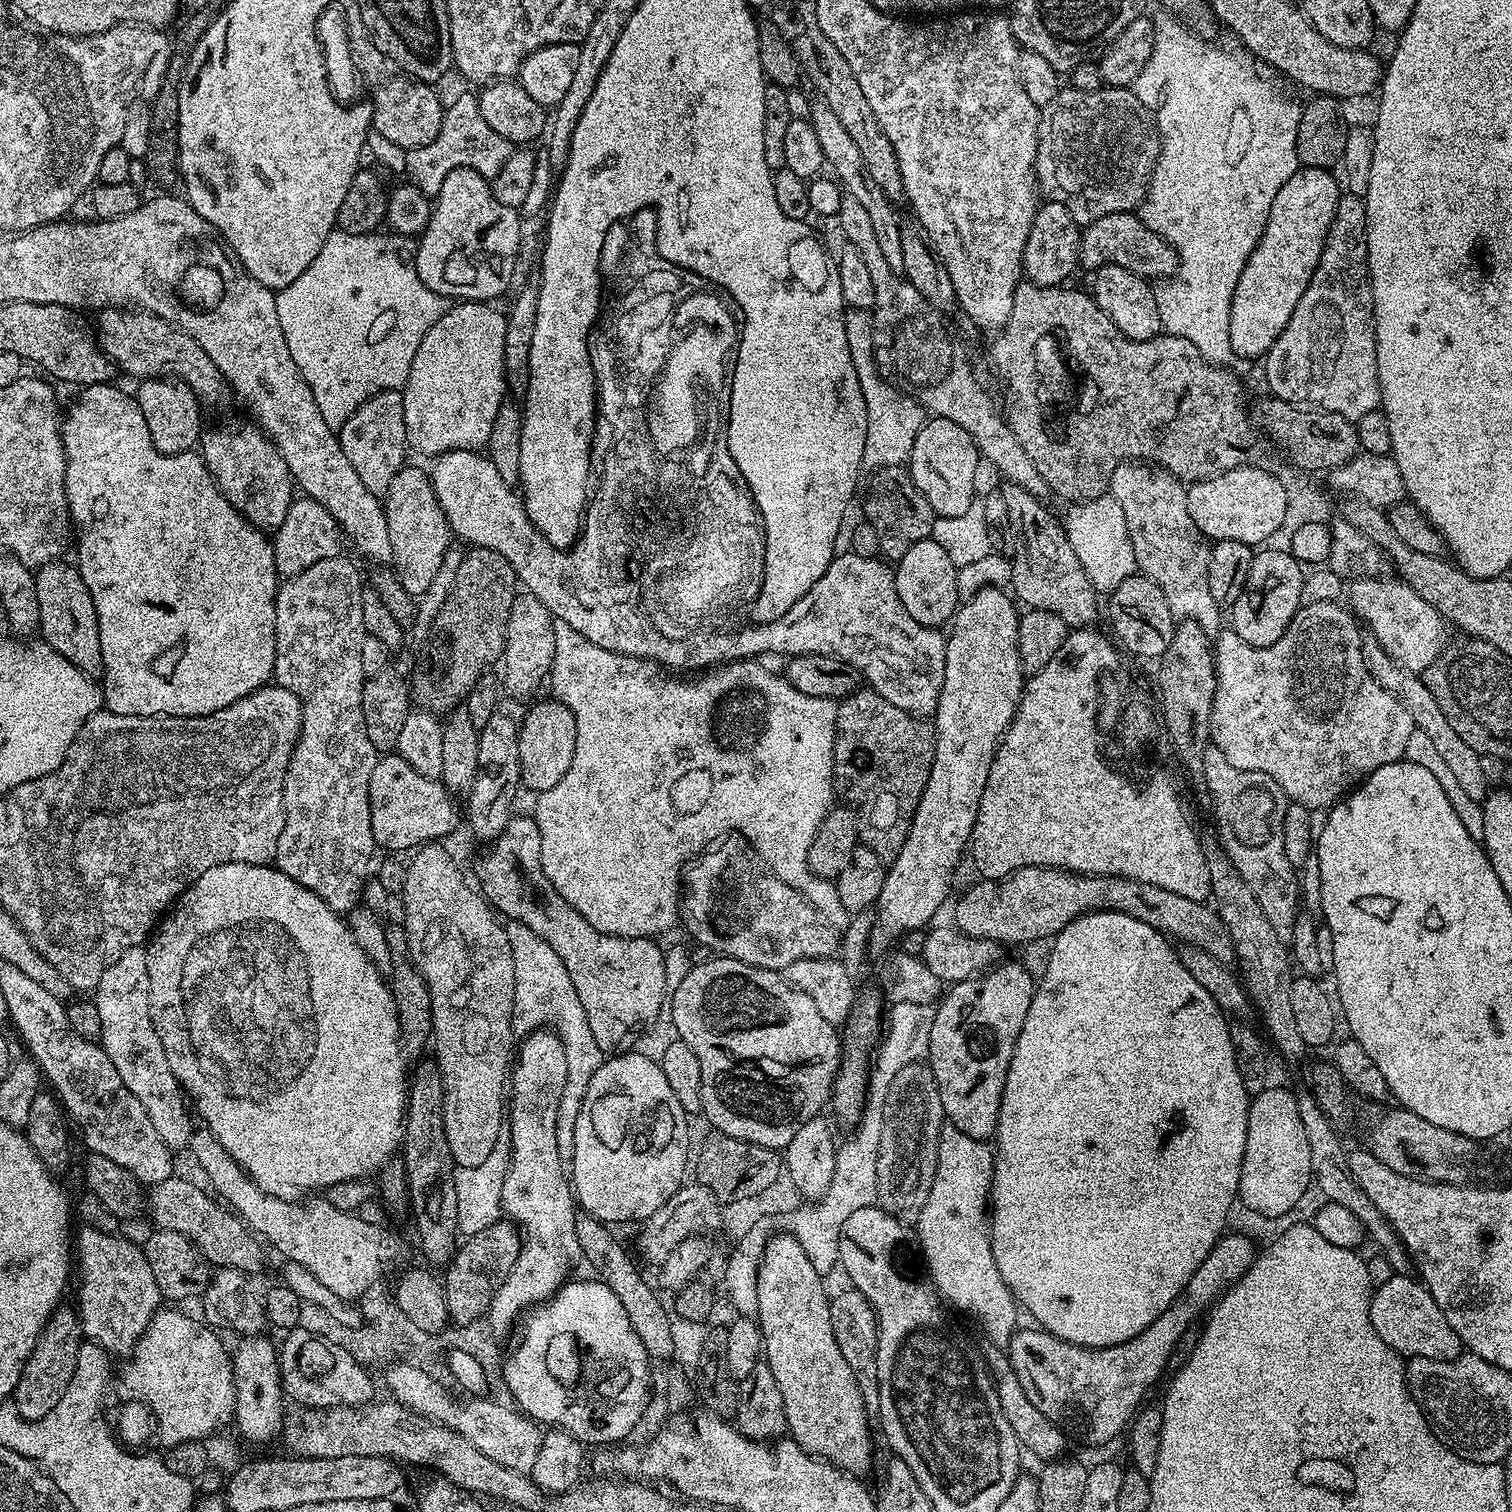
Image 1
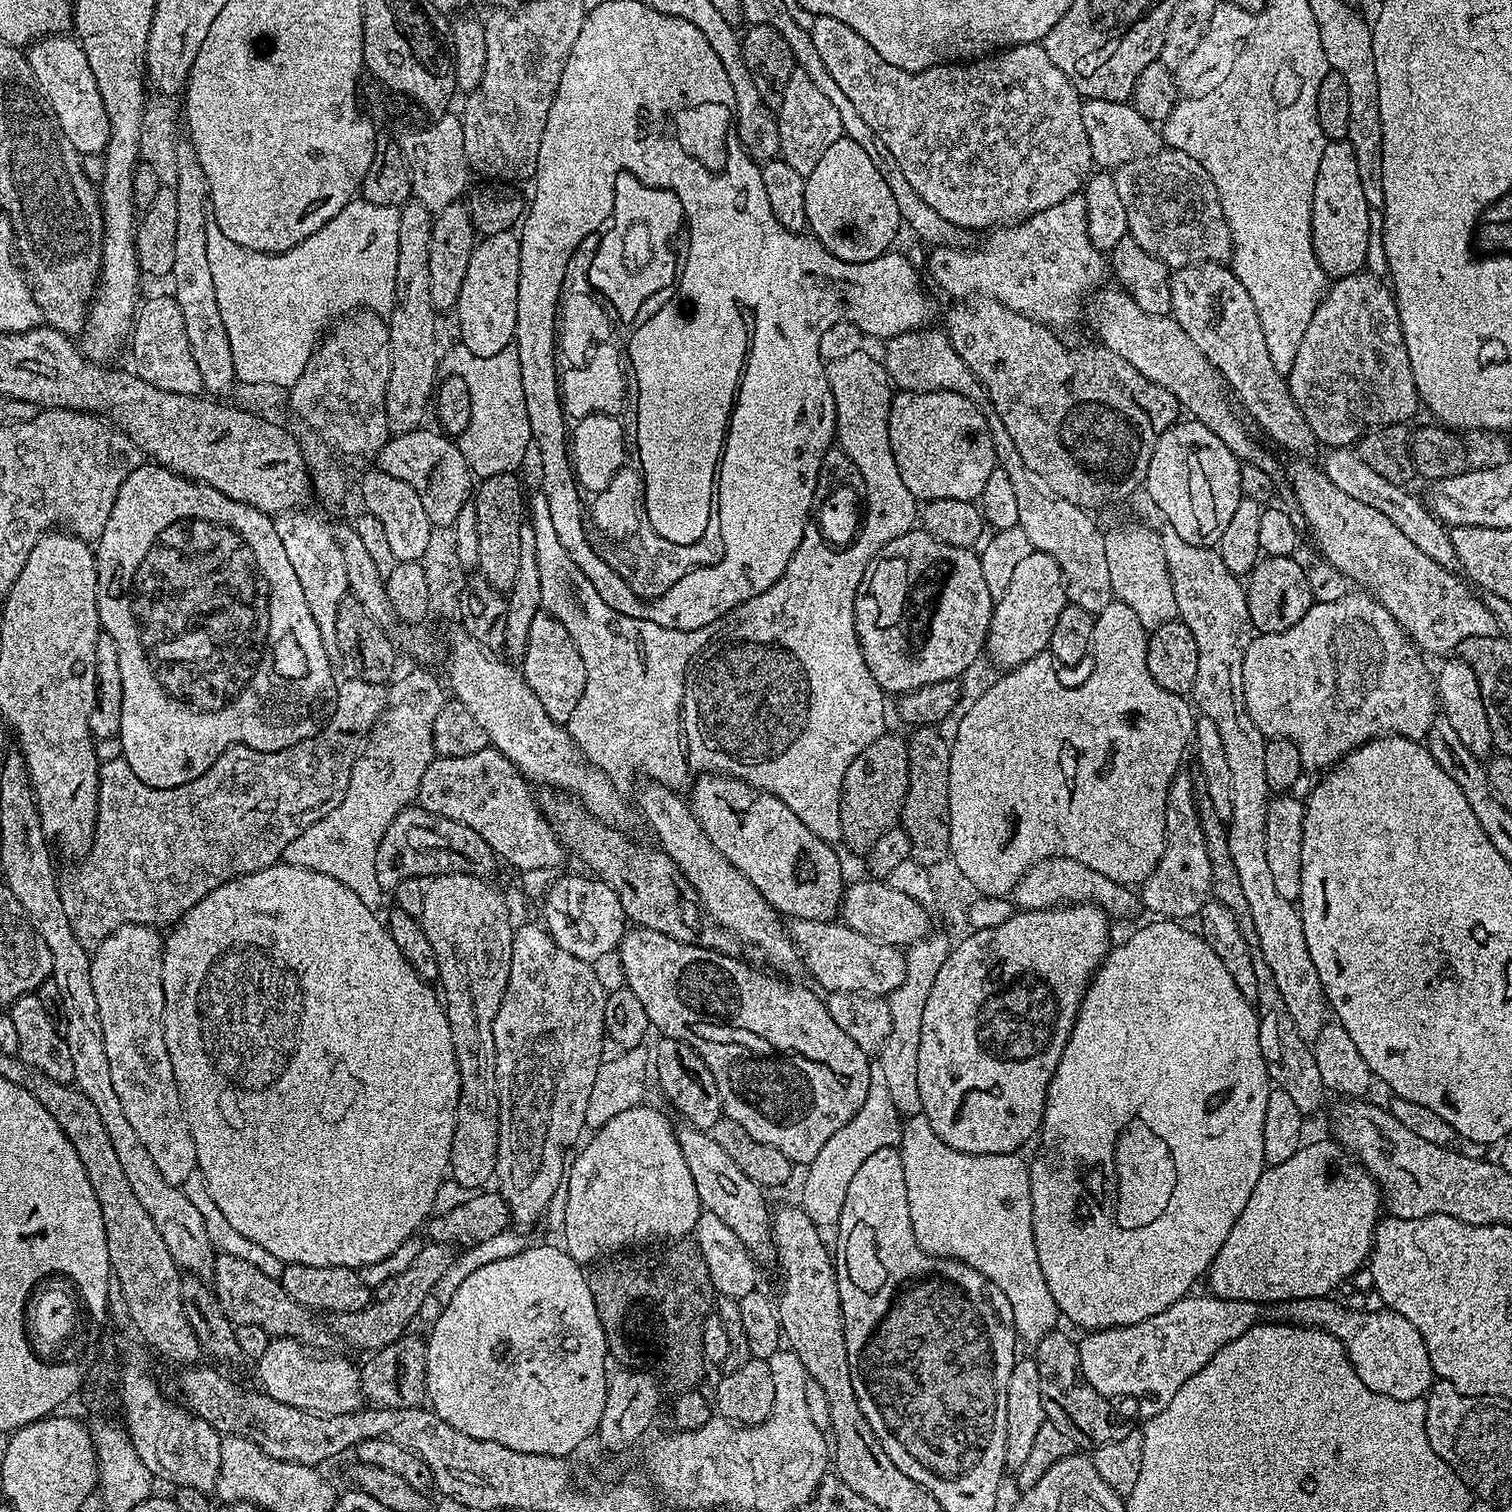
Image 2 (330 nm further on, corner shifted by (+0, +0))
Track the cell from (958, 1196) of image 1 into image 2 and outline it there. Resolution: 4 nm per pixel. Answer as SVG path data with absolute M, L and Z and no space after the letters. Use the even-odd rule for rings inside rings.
M923 1114L907 1117L902 1129L902 1159L908 1217L912 1223L916 1245L921 1251L930 1256L951 1258L966 1264L987 1278L999 1277L1004 1270L1010 1272L1010 1268L1006 1266L1010 1264L1010 1258L1014 1260L1012 1272L1017 1277L1021 1275L1026 1264L1035 1265L1036 1248L1024 1248L1030 1246L1032 1241L1032 1191L1028 1177L1029 1165L1023 1164L1016 1154L971 1156L965 1152L955 1152L953 1148L946 1147L934 1134L930 1122ZM1008 1236L1010 1242L1024 1242L1026 1236L1026 1242L1029 1244L1008 1244ZM1004 1246L1014 1246L1014 1248L1004 1248Z

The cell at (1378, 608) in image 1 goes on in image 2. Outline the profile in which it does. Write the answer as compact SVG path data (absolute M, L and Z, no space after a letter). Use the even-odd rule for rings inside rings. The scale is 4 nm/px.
M1296 466L1293 470L1293 486L1290 489L1291 495L1296 495L1296 504L1300 507L1300 512L1304 515L1304 520L1308 523L1308 528L1312 531L1312 536L1316 539L1316 544L1320 547L1320 552L1324 556L1344 556L1342 561L1342 567L1344 575L1351 578L1353 581L1356 580L1360 584L1369 584L1370 587L1376 588L1375 595L1378 597L1378 602L1384 609L1391 614L1392 619L1404 629L1404 633L1408 635L1409 640L1420 649L1421 653L1429 654L1433 652L1434 655L1440 656L1443 652L1459 649L1459 646L1466 638L1478 638L1479 636L1491 636L1494 632L1494 623L1492 614L1485 606L1485 603L1480 599L1478 600L1454 575L1449 569L1444 568L1434 559L1428 557L1418 550L1412 543L1410 538L1402 536L1402 532L1397 532L1399 524L1390 522L1389 518L1386 518L1384 514L1379 513L1378 510L1374 510L1371 506L1366 506L1363 502L1358 502L1355 498L1350 498L1349 494L1344 494L1338 486L1332 484L1327 474L1319 467L1316 468L1302 468L1302 466Z

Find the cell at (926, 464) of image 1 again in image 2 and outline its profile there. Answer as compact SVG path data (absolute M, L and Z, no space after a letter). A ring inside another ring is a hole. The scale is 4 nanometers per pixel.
M900 392L893 395L892 409L888 415L888 446L896 463L898 474L917 501L966 500L975 501L986 486L986 478L992 473L990 462L980 453L980 440L968 421L968 404L959 392Z

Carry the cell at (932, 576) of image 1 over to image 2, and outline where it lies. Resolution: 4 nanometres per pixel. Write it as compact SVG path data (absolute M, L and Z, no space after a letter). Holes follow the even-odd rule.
M911 530L894 538L886 546L882 546L882 550L878 550L876 559L868 563L864 581L860 584L859 592L856 593L856 639L874 682L885 693L907 694L916 692L920 688L927 688L929 684L937 684L943 680L956 680L975 662L976 655L982 652L982 645L988 634L988 619L992 616L993 605L990 601L993 596L987 582L984 581L986 572L981 568L981 561L975 555L972 557L972 554L971 551L938 542L922 531Z

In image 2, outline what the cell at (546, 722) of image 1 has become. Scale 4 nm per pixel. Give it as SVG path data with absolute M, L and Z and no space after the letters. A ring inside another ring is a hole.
M541 610L530 622L530 634L522 653L522 677L529 686L546 714L554 723L567 725L570 714L574 714L574 706L578 706L578 698L584 689L584 664L580 655L572 645L568 632L561 626L559 620Z

